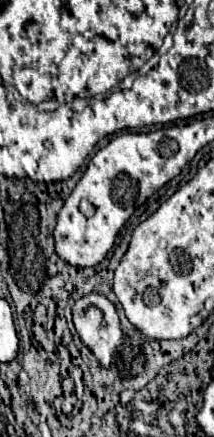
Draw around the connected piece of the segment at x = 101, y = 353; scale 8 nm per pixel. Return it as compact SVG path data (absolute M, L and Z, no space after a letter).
M89 293L75 301L73 325L75 325L75 331L77 331L79 339L83 341L83 345L87 345L91 349L91 353L97 357L99 365L103 369L109 369L115 363L115 359L119 357L119 351L123 345L123 329L121 329L115 305L101 293Z

